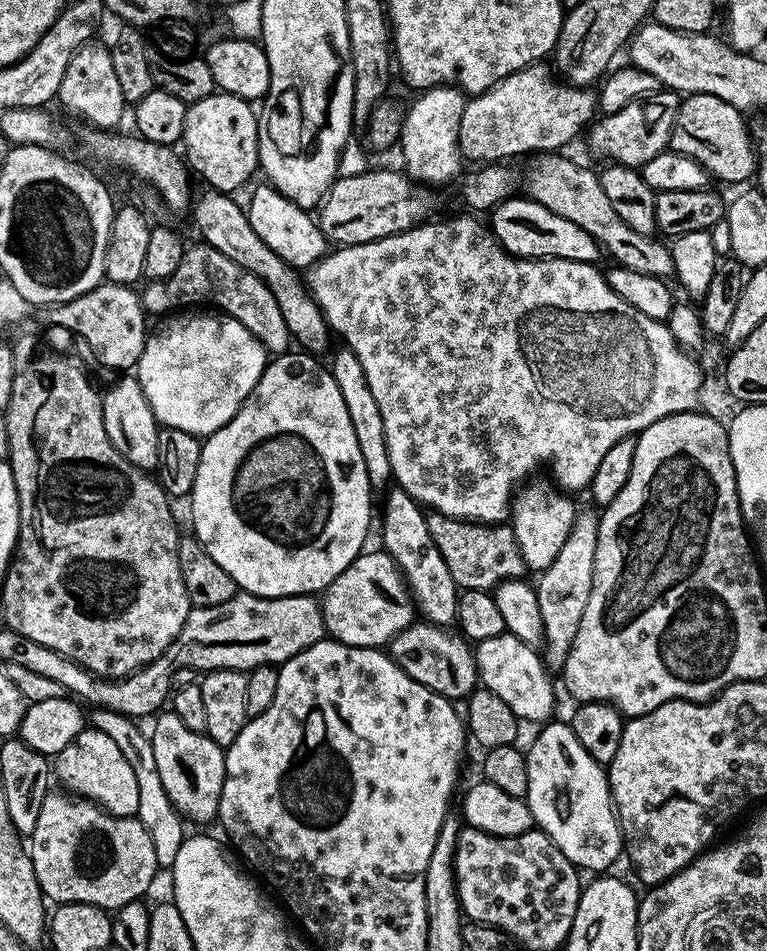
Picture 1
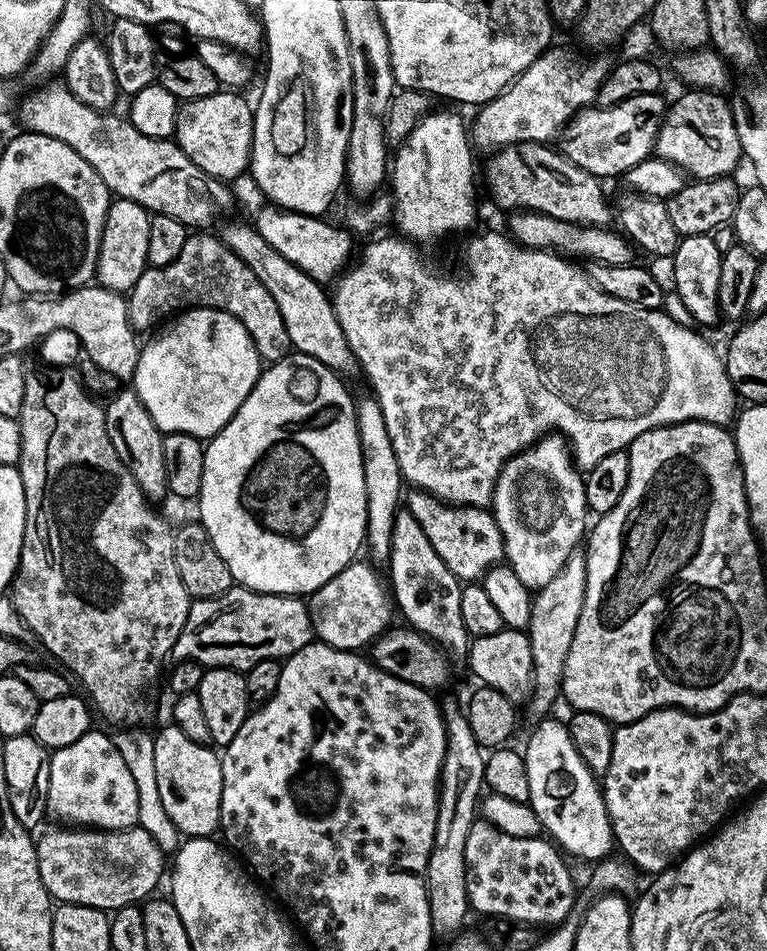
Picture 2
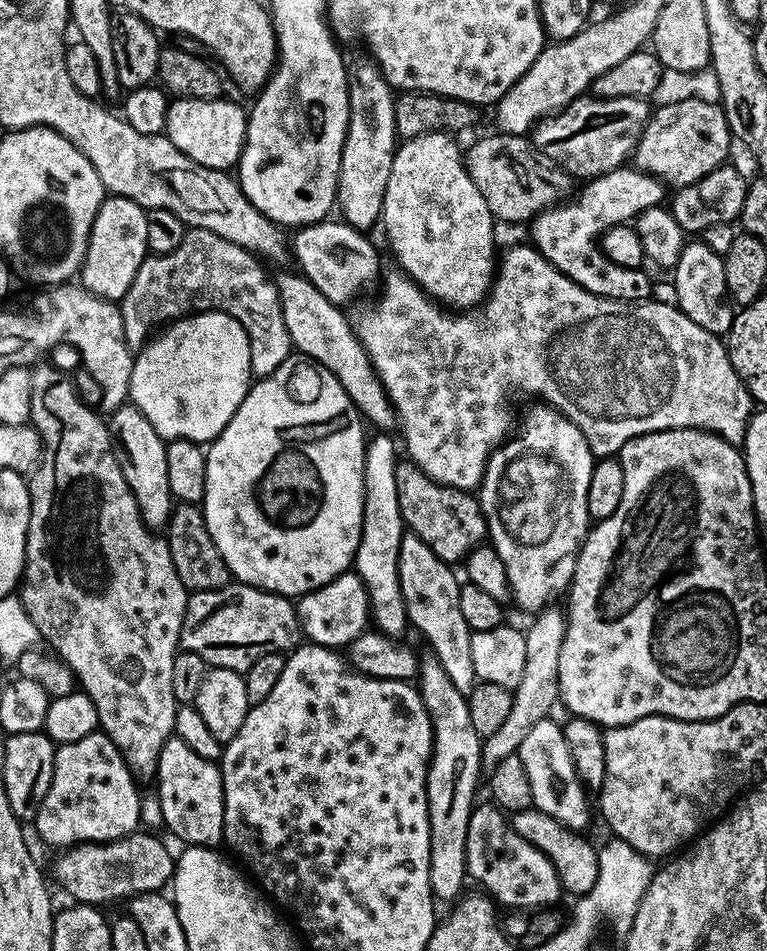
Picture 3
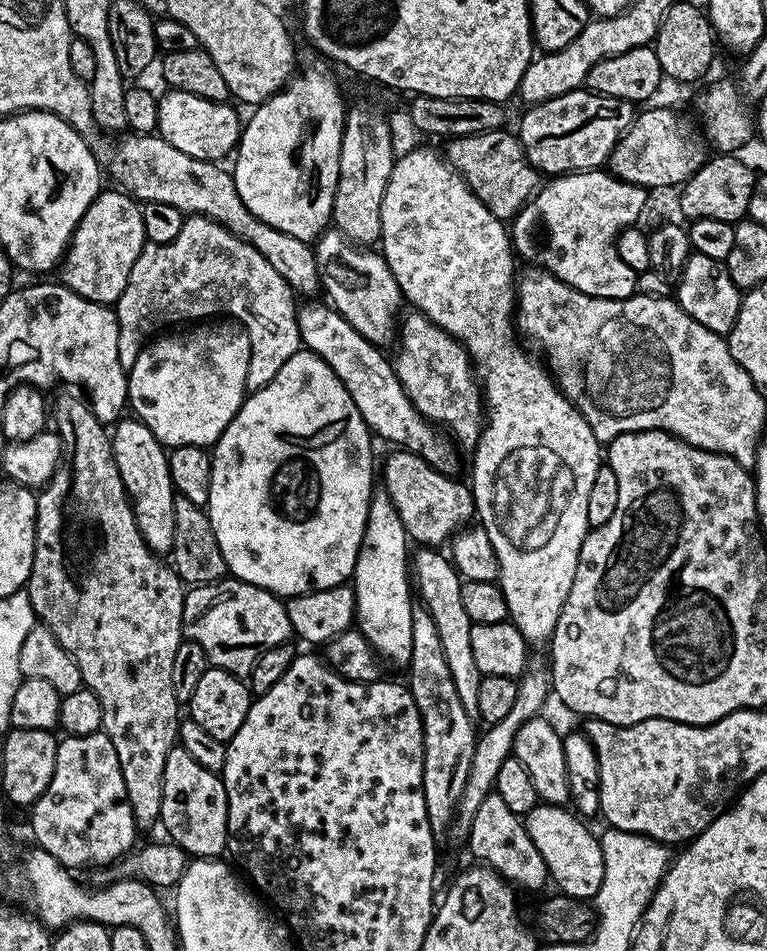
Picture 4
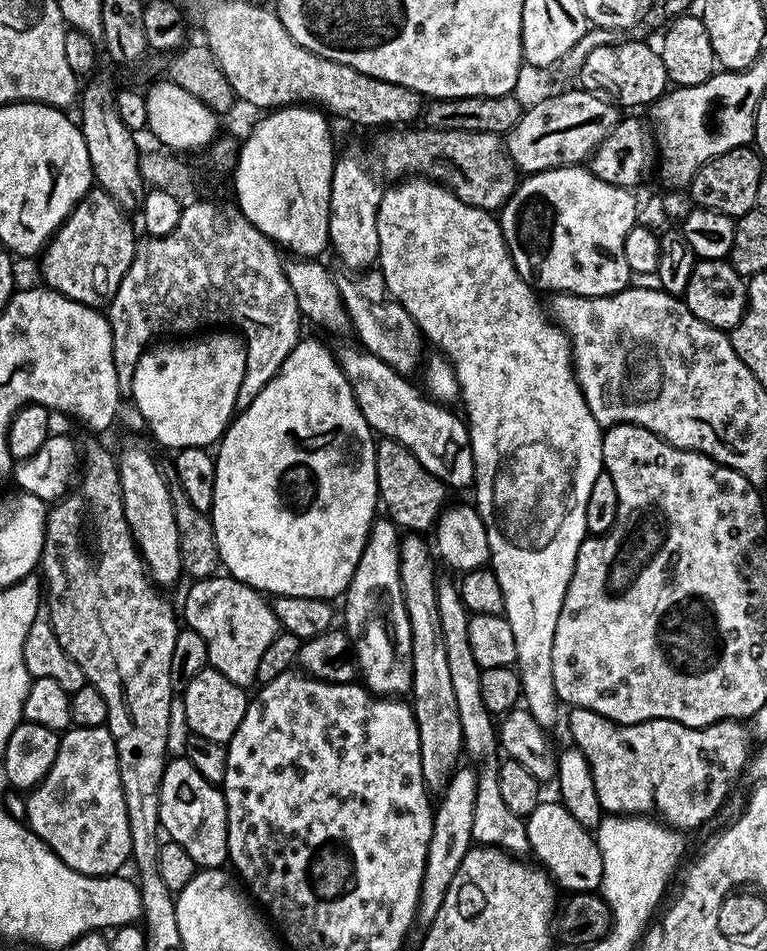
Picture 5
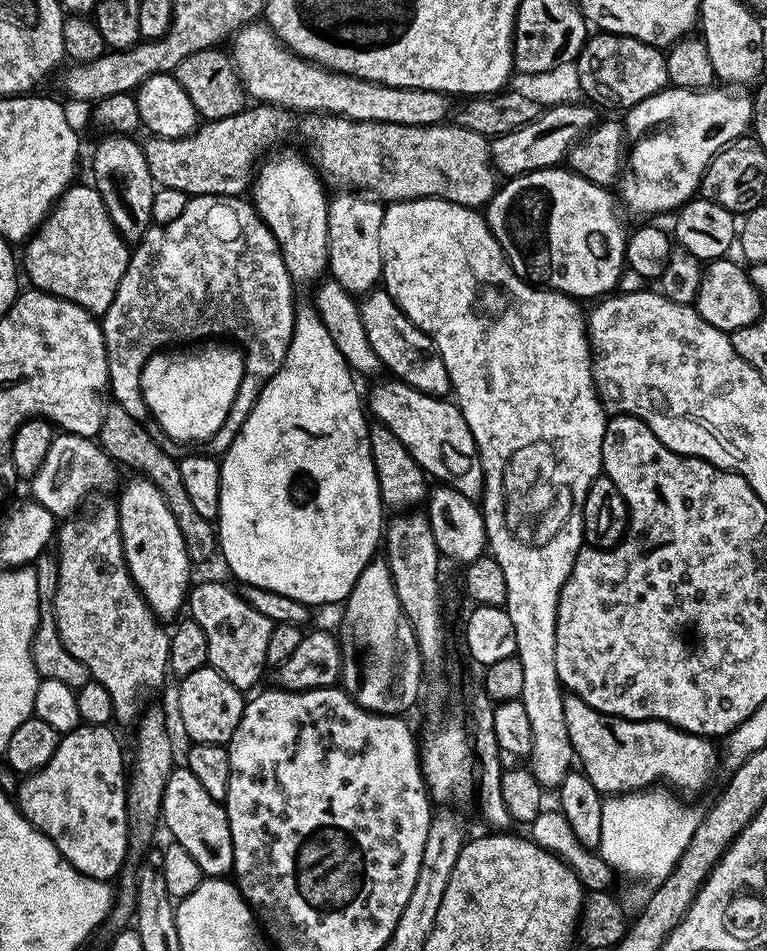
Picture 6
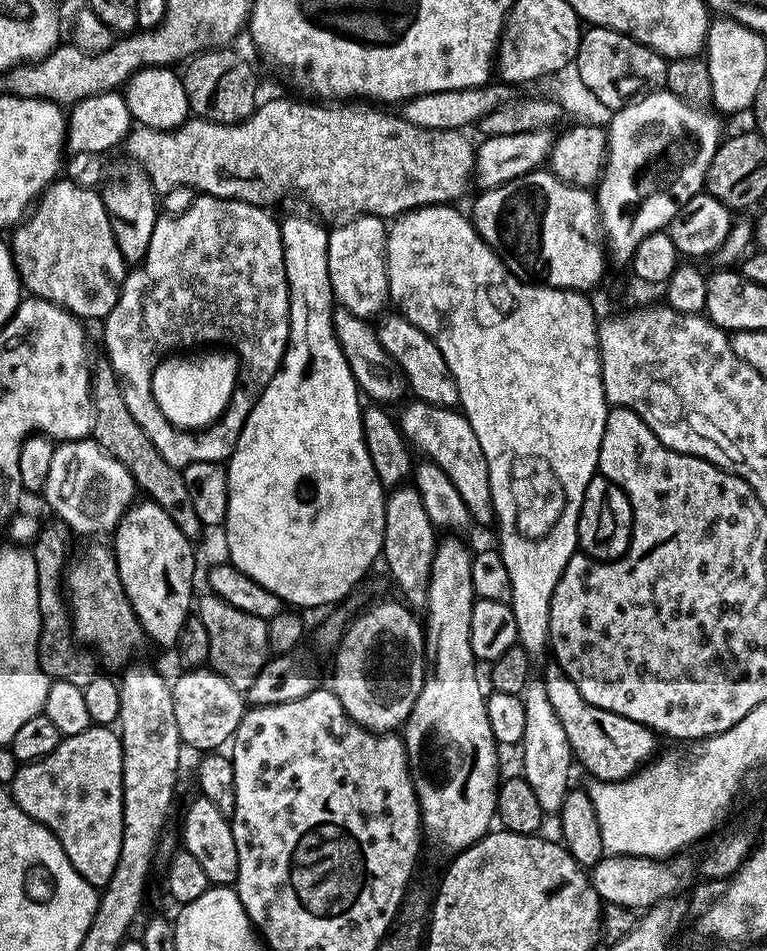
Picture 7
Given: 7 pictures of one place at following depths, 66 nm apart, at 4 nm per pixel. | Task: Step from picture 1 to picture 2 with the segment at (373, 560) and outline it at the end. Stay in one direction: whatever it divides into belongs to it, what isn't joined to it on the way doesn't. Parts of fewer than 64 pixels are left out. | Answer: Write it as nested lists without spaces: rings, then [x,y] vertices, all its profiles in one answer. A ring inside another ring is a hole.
[[[360,563],[347,564],[338,575],[330,578],[330,582],[326,582],[326,586],[311,593],[306,600],[315,639],[343,652],[367,649],[393,623],[394,600],[385,581],[384,584],[380,581],[371,563]]]

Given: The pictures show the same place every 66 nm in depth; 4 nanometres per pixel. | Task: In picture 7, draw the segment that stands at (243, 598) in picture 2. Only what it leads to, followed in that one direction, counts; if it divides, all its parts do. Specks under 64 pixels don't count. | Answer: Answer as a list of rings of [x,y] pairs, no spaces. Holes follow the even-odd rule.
[[[211,594],[197,599],[194,604],[195,615],[202,618],[202,626],[206,626],[206,634],[210,634],[210,654],[208,664],[212,671],[226,678],[236,688],[246,690],[254,678],[258,678],[258,670],[270,658],[266,642],[266,626],[268,621],[254,614],[246,614],[246,610],[238,610],[238,606],[230,606],[222,598]]]

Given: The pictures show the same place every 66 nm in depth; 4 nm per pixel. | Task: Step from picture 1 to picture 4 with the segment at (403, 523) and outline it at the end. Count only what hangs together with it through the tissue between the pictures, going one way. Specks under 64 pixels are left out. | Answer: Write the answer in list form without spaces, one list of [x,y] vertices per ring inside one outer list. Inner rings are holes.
[[[420,546],[411,553],[410,572],[414,577],[414,588],[418,593],[419,603],[428,611],[438,630],[438,639],[442,641],[442,654],[446,654],[446,666],[450,666],[450,675],[454,677],[454,686],[458,690],[458,698],[462,706],[466,706],[466,714],[478,717],[478,682],[482,673],[478,670],[478,662],[474,662],[474,649],[470,646],[470,630],[472,623],[466,618],[466,610],[462,607],[462,577],[457,572],[443,551],[432,546]]]

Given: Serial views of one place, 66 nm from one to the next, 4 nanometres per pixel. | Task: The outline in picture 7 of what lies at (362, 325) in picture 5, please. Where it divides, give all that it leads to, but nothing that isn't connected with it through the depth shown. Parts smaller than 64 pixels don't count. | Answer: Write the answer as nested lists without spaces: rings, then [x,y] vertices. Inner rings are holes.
[[[399,314],[387,316],[379,321],[381,324],[375,325],[375,330],[382,342],[382,350],[390,354],[397,366],[404,371],[404,379],[408,381],[411,395],[417,400],[425,400],[428,404],[456,408],[460,403],[458,386],[442,358],[442,350],[438,350],[436,343],[425,332],[418,330],[418,326],[414,326],[406,317]]]

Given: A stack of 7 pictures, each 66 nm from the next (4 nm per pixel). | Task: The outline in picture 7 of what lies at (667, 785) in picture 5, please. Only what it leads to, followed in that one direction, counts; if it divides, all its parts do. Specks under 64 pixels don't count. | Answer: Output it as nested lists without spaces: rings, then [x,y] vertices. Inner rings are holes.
[[[555,662],[549,664],[549,668],[542,673],[546,698],[550,698],[550,706],[554,706],[554,714],[558,714],[562,730],[566,730],[566,742],[570,742],[575,763],[579,767],[581,764],[592,780],[624,780],[640,771],[657,755],[657,733],[644,724],[622,718],[622,714],[614,714],[610,710],[602,710],[602,706],[586,702],[578,686],[574,686],[560,665]]]

